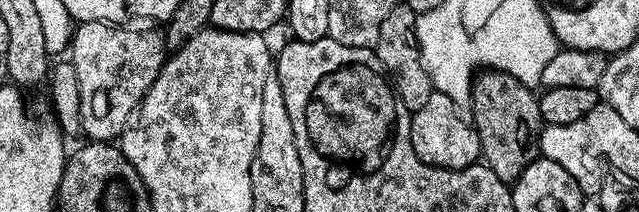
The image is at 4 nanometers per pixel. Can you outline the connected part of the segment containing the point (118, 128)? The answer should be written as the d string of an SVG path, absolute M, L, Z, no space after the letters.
M102 21L81 22L72 35L70 61L80 71L83 86L83 127L94 142L111 143L128 129L144 94L166 61L165 35L159 29L148 28L152 30L145 34L131 34L124 29L128 28L117 28Z

